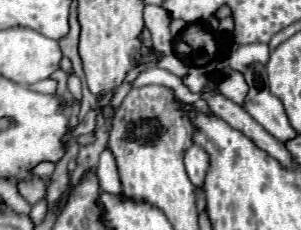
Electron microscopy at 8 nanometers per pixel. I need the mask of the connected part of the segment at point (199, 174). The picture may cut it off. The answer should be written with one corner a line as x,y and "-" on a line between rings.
192,144
184,154
184,166
186,166
186,174
188,174
190,182
196,188
200,188
204,182
206,170
208,170
208,154
200,146

